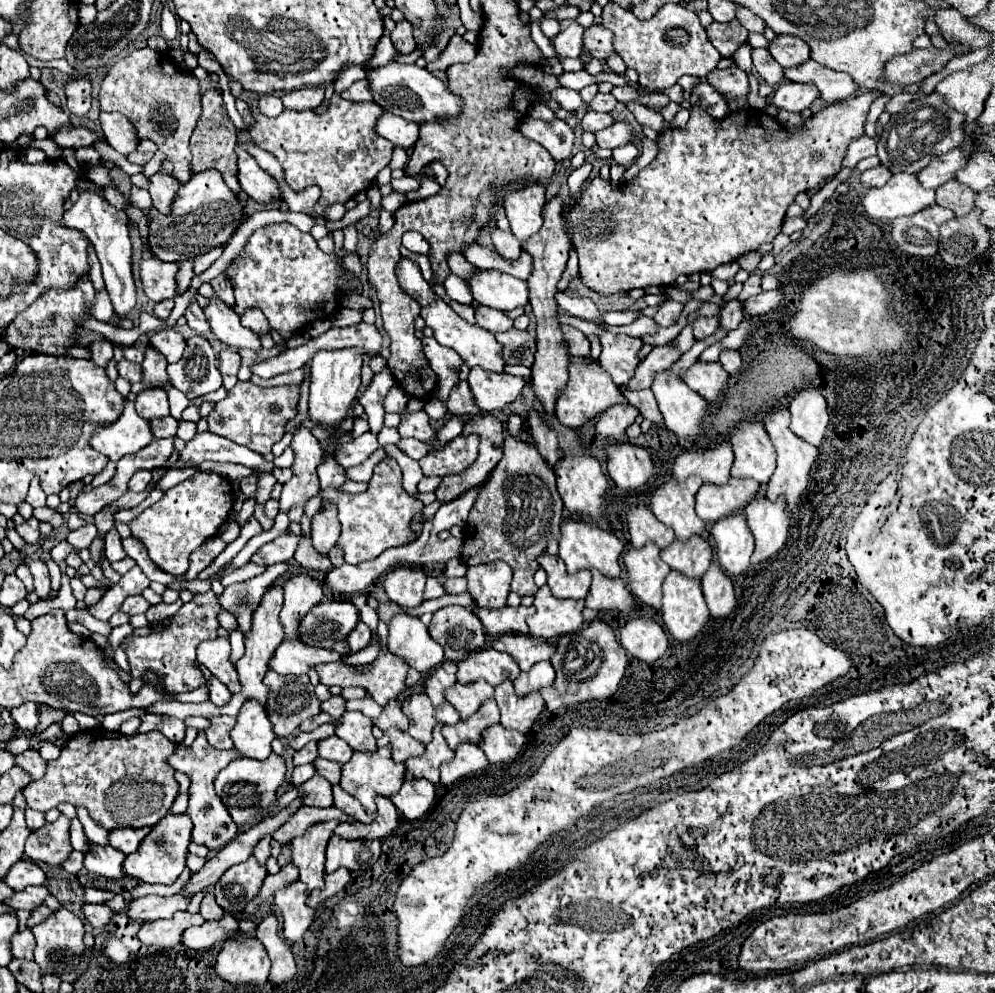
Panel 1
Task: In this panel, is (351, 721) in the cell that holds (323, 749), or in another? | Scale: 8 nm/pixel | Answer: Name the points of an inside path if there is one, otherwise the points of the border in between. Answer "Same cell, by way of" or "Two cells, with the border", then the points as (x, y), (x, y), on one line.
Two cells, with the border (335, 735), (338, 738), (344, 740), (344, 742), (346, 742), (346, 744), (348, 744), (348, 746), (350, 746), (350, 748), (352, 748), (353, 751)

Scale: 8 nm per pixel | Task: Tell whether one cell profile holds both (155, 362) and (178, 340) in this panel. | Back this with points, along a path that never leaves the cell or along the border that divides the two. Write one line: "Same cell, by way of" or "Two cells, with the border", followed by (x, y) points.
Two cells, with the border (149, 345), (152, 345), (154, 348), (157, 348), (162, 354), (164, 354), (169, 364)

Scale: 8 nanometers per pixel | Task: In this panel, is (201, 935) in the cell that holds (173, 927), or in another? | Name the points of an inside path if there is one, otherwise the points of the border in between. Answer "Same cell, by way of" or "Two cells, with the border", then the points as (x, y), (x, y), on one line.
Two cells, with the border (181, 945), (184, 930), (190, 926), (199, 926), (205, 920)

